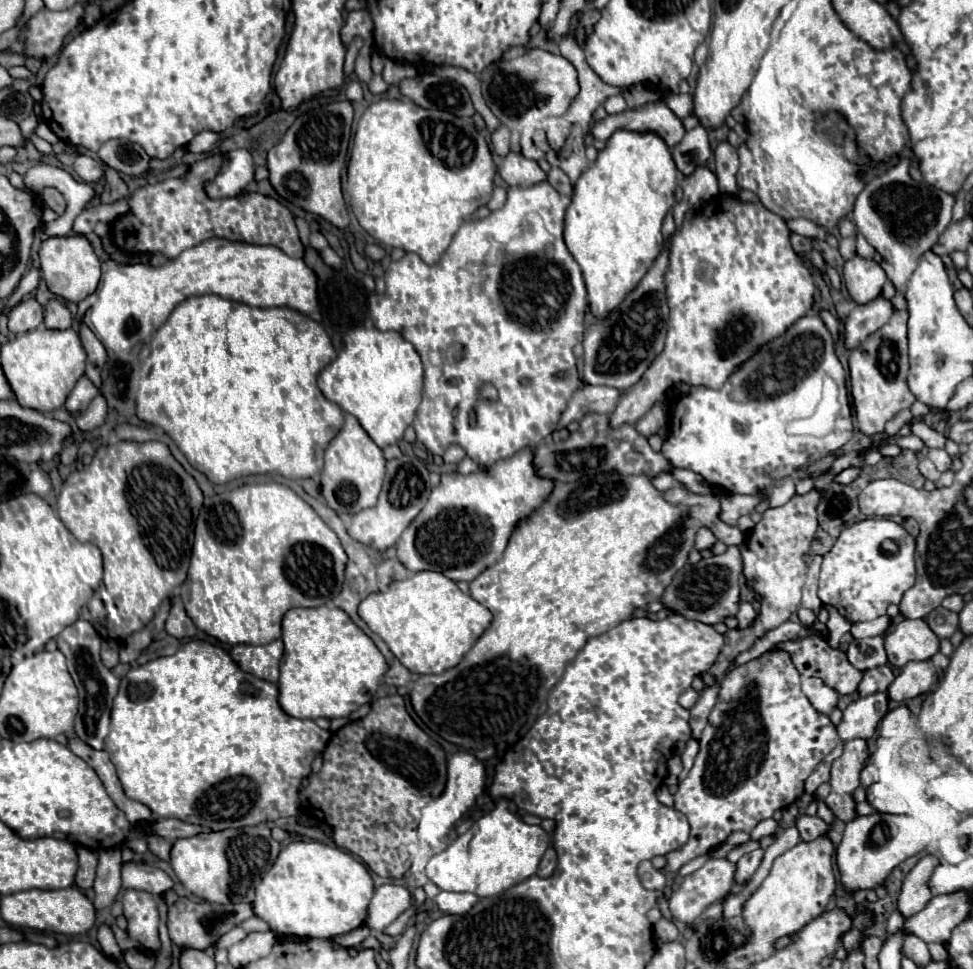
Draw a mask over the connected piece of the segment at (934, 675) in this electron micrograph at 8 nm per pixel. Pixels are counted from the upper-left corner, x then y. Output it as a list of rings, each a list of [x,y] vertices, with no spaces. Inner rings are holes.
[[[931,660],[909,662],[905,668],[901,668],[901,674],[889,686],[887,696],[889,700],[895,700],[895,702],[915,698],[923,692],[929,692],[939,682],[941,676],[943,676],[943,670],[935,668]]]

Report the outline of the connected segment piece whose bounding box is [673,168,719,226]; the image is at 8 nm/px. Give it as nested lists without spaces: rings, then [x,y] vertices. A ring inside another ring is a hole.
[[[697,168],[693,176],[683,178],[683,200],[673,206],[675,226],[683,224],[687,210],[715,196],[719,196],[719,184],[717,184],[717,176],[709,168]]]

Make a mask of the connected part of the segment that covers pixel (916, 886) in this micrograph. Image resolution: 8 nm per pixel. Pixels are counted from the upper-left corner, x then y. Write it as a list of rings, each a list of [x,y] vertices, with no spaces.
[[[925,856],[907,874],[899,896],[899,912],[903,914],[903,918],[911,918],[913,914],[921,912],[929,902],[929,898],[933,896],[929,890],[929,880],[935,866],[937,866],[937,860],[933,856]]]

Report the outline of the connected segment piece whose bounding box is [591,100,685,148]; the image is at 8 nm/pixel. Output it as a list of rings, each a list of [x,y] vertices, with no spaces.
[[[651,102],[637,110],[625,110],[619,114],[611,114],[601,122],[595,122],[591,134],[597,140],[609,140],[613,132],[629,130],[629,132],[653,132],[665,140],[669,148],[673,148],[685,134],[681,120],[667,108],[665,102]]]

